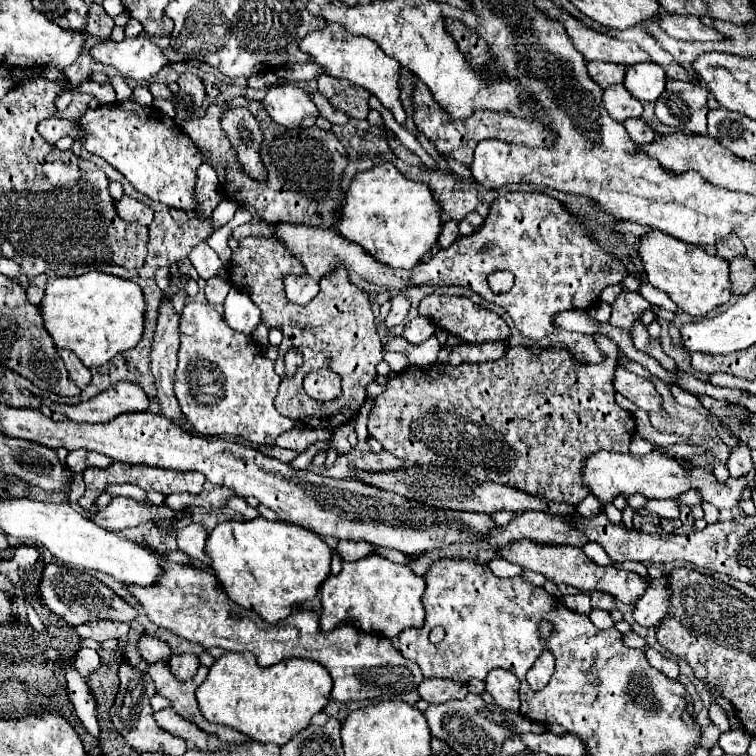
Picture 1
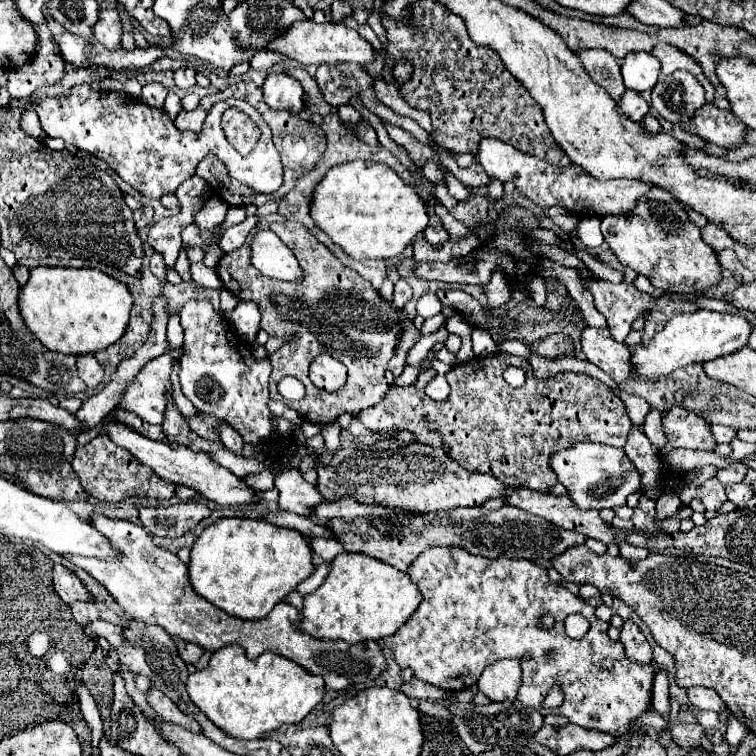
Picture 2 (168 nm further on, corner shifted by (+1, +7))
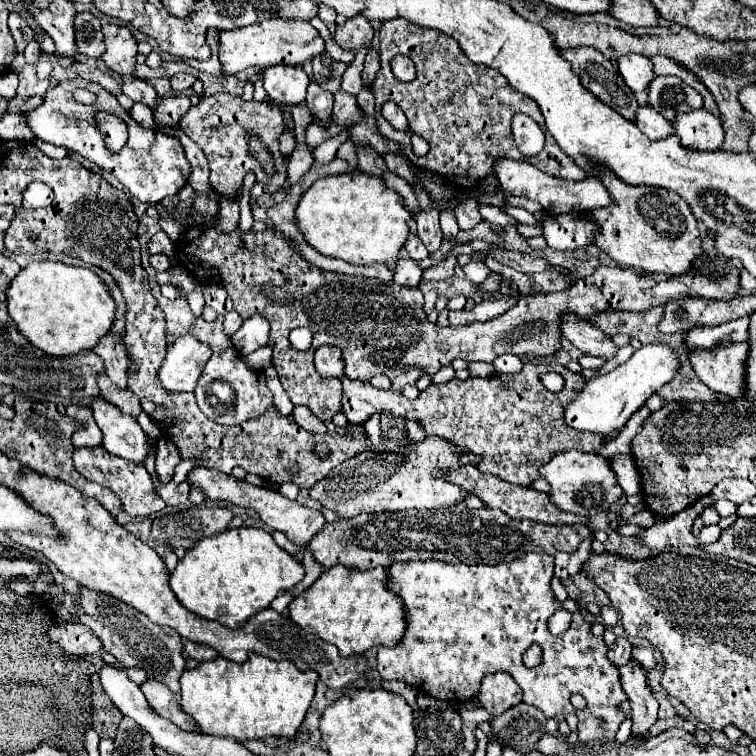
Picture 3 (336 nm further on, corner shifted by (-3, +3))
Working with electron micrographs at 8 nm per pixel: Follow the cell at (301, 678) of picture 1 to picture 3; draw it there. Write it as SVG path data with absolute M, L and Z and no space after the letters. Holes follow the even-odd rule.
M255 653L245 663L217 657L183 671L179 707L193 717L205 735L233 737L235 741L293 737L313 701L317 679L319 675L311 669L299 671L289 661L275 661Z

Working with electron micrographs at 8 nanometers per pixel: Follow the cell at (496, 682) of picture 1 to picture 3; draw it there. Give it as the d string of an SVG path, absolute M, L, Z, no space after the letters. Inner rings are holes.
M491 673L481 681L477 699L491 715L501 715L521 703L521 687L507 673Z

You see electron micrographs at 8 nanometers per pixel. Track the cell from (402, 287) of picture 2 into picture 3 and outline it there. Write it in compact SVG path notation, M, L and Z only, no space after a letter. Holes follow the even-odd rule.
M399 259L395 263L395 277L393 281L399 285L407 285L407 287L417 287L419 279L421 279L423 269L413 261L413 259Z

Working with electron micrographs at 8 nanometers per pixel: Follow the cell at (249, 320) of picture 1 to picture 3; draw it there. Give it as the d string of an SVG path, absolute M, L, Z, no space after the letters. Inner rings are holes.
M253 315L245 319L241 329L233 335L235 349L241 355L247 355L265 347L267 341L269 341L269 321L265 321L261 315Z

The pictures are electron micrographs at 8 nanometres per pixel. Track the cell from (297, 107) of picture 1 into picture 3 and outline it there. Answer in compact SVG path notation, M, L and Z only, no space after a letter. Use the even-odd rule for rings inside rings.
M273 65L263 71L265 91L271 99L283 105L299 105L305 101L309 77L301 65Z

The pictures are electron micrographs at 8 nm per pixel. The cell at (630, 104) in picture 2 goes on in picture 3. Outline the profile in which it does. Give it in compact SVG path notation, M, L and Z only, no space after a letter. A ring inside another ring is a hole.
M649 105L637 109L637 123L635 123L649 139L665 139L673 135L671 121L661 117L657 111L653 111Z

